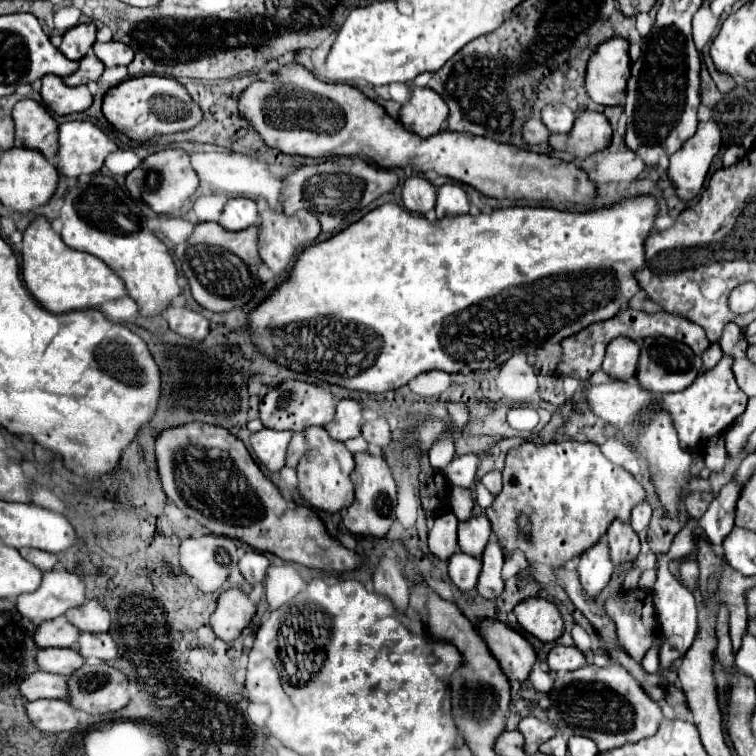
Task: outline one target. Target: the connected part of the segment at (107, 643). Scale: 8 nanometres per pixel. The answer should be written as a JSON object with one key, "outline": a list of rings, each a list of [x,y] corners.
{"outline":[[[82,632],[82,636],[78,638],[78,646],[84,658],[100,658],[104,662],[110,662],[116,660],[118,656],[118,644],[108,632],[106,634]]]}

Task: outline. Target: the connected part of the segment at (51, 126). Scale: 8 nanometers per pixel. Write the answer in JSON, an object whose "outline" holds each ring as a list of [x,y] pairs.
{"outline":[[[20,100],[12,110],[16,122],[16,146],[32,148],[52,158],[58,150],[58,124],[36,100]]]}

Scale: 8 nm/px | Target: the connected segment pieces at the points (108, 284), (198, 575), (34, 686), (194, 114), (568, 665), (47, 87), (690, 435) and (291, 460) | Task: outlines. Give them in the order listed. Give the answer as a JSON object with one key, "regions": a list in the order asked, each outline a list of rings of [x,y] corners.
{"regions":[[[[46,218],[34,220],[24,232],[22,244],[22,278],[34,298],[50,312],[62,314],[66,310],[100,308],[108,300],[118,300],[126,296],[126,286],[122,278],[116,276],[102,260],[92,254],[68,248],[62,238],[52,230]]],[[[214,534],[186,538],[180,544],[180,564],[202,592],[216,592],[238,564],[236,544]]],[[[34,672],[22,682],[20,688],[26,700],[40,700],[40,698],[66,698],[68,694],[68,678],[50,672]]],[[[164,76],[128,78],[126,82],[110,88],[106,92],[102,112],[116,130],[120,130],[122,134],[126,134],[128,138],[132,138],[136,142],[146,142],[158,134],[174,134],[174,132],[190,130],[202,122],[202,110],[190,98],[190,94],[186,90],[186,110],[190,110],[190,112],[186,112],[186,128],[178,128],[174,124],[174,84],[180,84],[180,82],[174,78],[164,78]]],[[[554,646],[548,654],[548,666],[554,672],[578,670],[584,664],[586,664],[586,654],[582,654],[576,646]]],[[[46,74],[42,78],[40,94],[42,94],[44,104],[60,116],[74,114],[74,112],[84,112],[92,106],[92,94],[90,94],[88,86],[68,88],[62,82],[62,78],[58,78],[54,74]]],[[[724,356],[710,372],[702,372],[686,390],[658,396],[658,404],[670,412],[682,446],[700,450],[714,434],[726,430],[746,410],[748,396],[738,388],[734,380],[732,356]]],[[[294,434],[290,444],[288,444],[288,452],[286,452],[286,466],[288,468],[296,468],[298,460],[302,458],[302,454],[306,452],[306,442],[302,434]]]]}

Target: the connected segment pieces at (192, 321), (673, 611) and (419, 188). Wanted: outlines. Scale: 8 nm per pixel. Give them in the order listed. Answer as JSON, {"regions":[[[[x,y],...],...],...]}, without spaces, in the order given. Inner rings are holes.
{"regions":[[[[170,304],[166,308],[166,320],[170,328],[184,338],[192,338],[200,342],[208,336],[208,320],[200,312],[194,312],[190,308],[180,308]]],[[[666,556],[662,558],[660,562],[660,568],[658,568],[658,578],[656,578],[656,584],[654,584],[654,592],[652,592],[652,598],[654,598],[654,608],[656,608],[656,616],[662,624],[662,632],[664,632],[664,646],[660,650],[660,666],[662,668],[670,668],[670,664],[678,658],[682,658],[686,654],[686,650],[692,646],[694,638],[696,638],[696,632],[698,632],[698,622],[696,622],[696,600],[694,600],[694,594],[684,588],[668,570],[668,562],[666,562]]],[[[410,176],[402,186],[402,202],[410,212],[424,214],[436,204],[436,188],[422,176]]]]}

